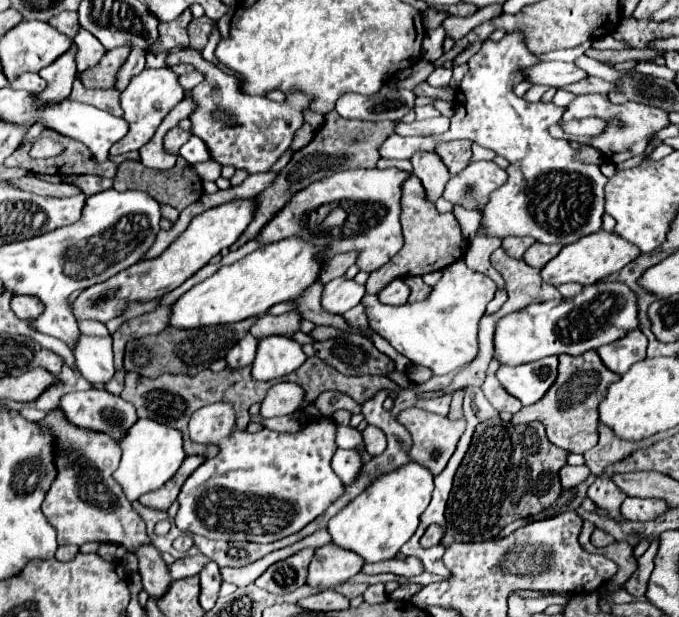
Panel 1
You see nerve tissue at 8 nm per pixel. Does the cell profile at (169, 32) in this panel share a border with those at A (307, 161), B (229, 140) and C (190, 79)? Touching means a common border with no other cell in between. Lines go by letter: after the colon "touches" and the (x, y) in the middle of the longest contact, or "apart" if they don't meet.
A: apart
B: touches (178, 49)
C: apart

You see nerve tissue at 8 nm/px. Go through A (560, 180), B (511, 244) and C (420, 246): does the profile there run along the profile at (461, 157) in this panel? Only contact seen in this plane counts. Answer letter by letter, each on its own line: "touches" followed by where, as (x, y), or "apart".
A: touches (453, 140)
B: apart
C: apart

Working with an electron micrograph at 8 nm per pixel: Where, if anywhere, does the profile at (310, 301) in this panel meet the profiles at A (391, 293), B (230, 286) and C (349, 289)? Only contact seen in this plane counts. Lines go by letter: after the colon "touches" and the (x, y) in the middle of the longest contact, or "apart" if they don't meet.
A: apart
B: touches (304, 291)
C: touches (323, 308)

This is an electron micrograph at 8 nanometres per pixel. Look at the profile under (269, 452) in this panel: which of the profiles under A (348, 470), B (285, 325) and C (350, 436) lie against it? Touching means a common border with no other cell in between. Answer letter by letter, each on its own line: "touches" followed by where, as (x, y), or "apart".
A: touches (333, 468)
B: apart
C: touches (335, 437)

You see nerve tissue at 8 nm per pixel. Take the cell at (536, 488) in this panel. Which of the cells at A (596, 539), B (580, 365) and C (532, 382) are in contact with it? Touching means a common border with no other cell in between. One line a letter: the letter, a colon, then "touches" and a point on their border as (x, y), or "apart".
A: apart
B: touches (545, 433)
C: apart

